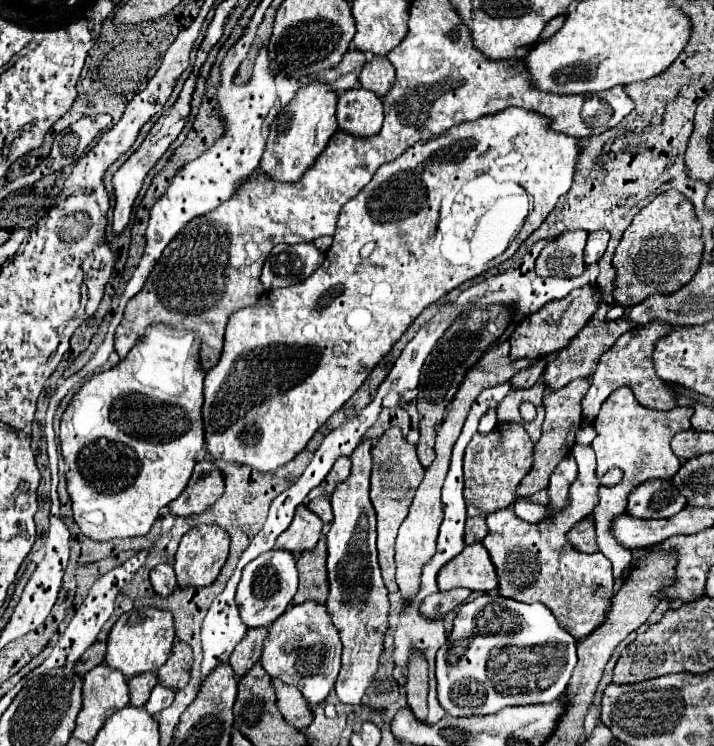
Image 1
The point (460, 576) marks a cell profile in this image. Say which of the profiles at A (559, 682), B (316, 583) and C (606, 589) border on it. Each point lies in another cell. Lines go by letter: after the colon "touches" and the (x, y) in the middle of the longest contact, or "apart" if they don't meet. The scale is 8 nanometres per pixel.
A: touches (486, 592)
B: apart
C: touches (492, 564)

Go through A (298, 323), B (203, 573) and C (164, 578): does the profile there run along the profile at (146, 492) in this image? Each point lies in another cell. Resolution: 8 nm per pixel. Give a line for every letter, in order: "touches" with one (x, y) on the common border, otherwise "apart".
A: touches (201, 409)
B: apart
C: apart

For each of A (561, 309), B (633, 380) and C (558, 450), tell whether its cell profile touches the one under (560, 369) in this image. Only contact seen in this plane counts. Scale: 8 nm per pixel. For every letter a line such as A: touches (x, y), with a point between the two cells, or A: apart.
A: touches (569, 342)
B: touches (607, 350)
C: touches (566, 384)

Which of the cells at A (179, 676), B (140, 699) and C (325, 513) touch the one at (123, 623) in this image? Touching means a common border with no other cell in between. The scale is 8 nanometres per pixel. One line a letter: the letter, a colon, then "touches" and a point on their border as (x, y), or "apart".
A: touches (168, 657)
B: touches (142, 673)
C: apart

